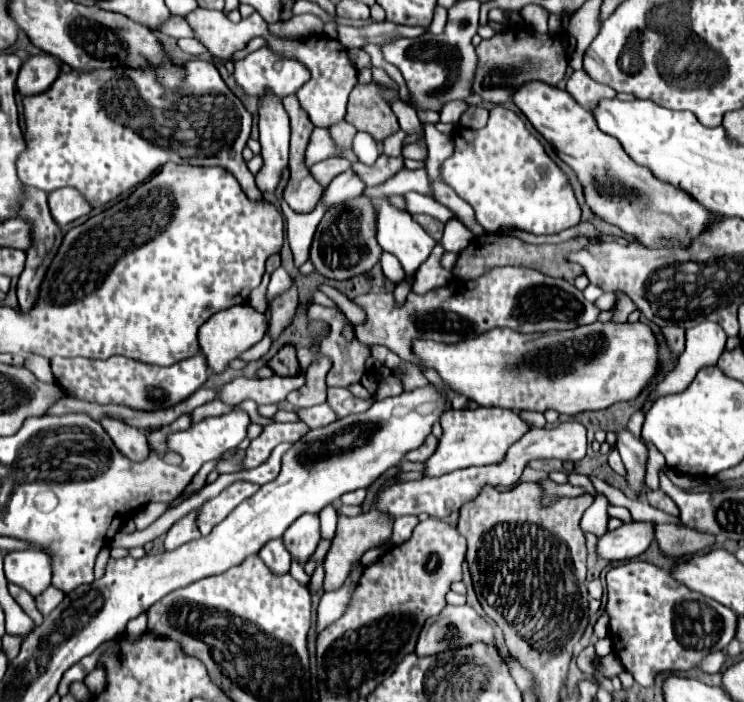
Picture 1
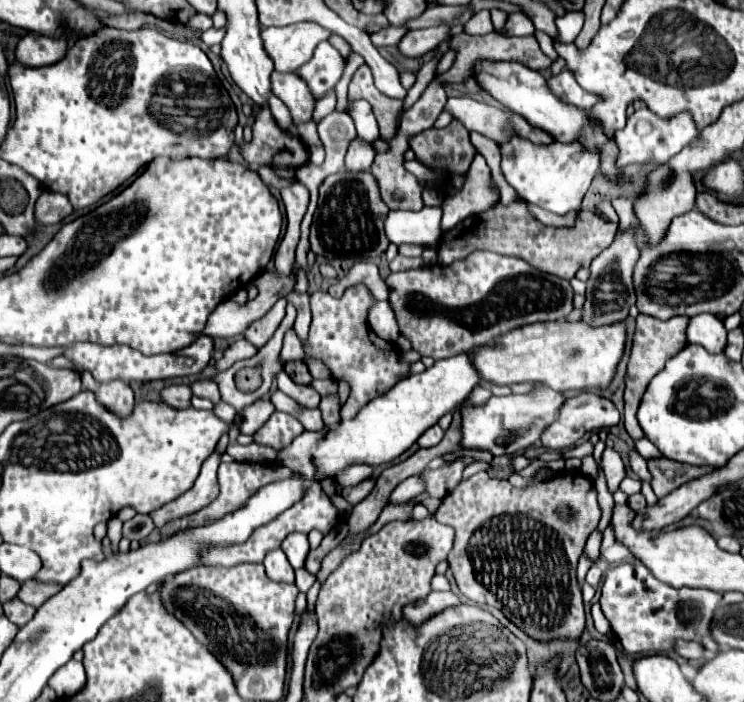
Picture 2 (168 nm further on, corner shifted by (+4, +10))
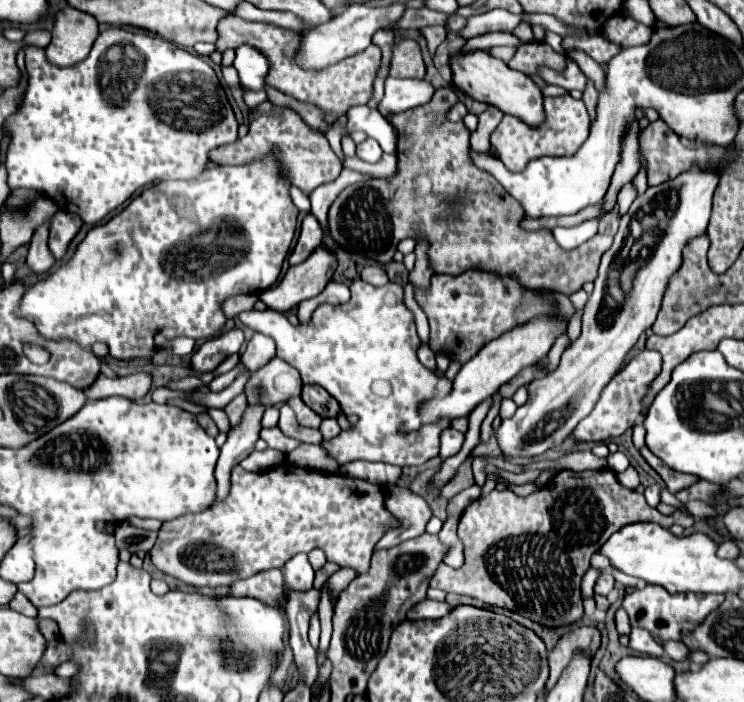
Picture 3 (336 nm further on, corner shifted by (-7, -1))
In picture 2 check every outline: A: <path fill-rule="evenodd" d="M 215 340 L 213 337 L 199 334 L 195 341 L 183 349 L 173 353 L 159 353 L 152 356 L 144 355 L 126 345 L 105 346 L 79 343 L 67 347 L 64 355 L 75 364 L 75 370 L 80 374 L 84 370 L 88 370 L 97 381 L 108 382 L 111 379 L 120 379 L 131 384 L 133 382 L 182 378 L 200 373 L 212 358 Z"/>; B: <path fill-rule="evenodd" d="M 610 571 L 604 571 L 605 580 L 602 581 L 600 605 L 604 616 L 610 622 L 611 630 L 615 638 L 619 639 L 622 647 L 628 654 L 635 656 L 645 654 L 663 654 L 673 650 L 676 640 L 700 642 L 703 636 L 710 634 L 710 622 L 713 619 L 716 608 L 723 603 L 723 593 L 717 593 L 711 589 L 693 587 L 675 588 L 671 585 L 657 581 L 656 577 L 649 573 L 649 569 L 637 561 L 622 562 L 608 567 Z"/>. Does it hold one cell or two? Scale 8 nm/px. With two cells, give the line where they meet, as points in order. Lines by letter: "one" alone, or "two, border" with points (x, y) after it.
A: one
B: one

